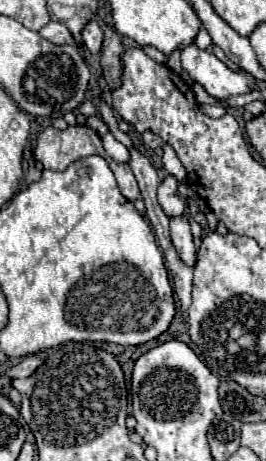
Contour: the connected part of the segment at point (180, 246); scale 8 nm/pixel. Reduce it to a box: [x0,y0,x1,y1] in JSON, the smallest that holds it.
[171,216,197,268]

